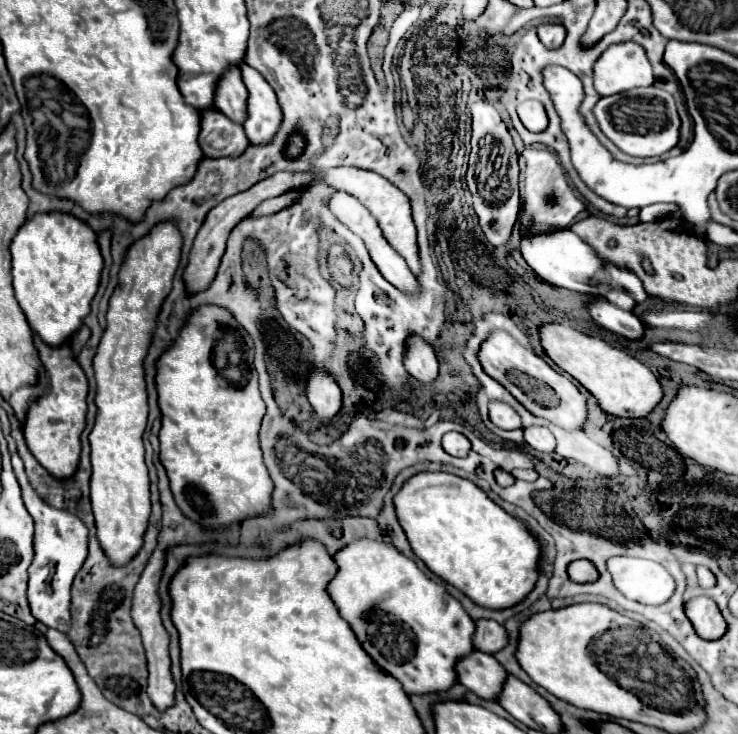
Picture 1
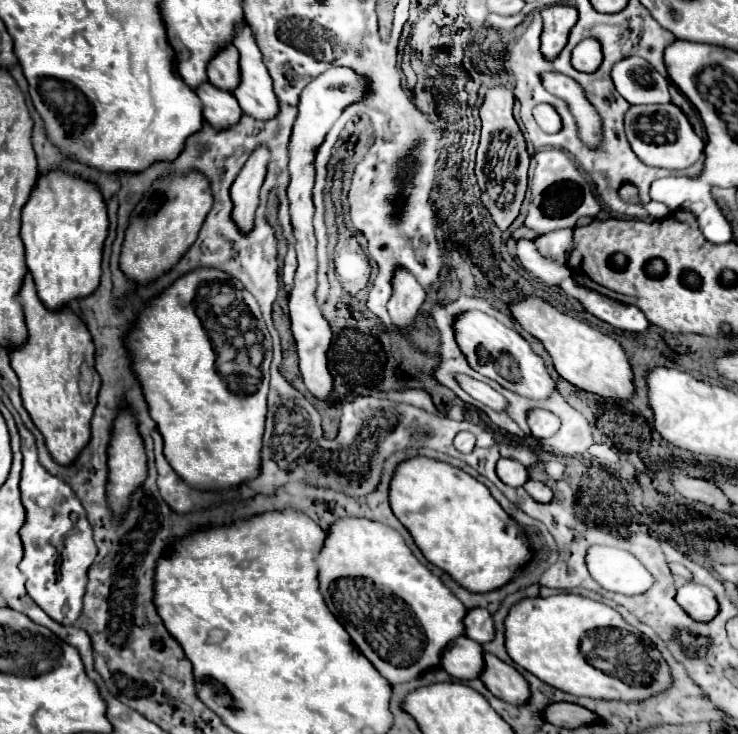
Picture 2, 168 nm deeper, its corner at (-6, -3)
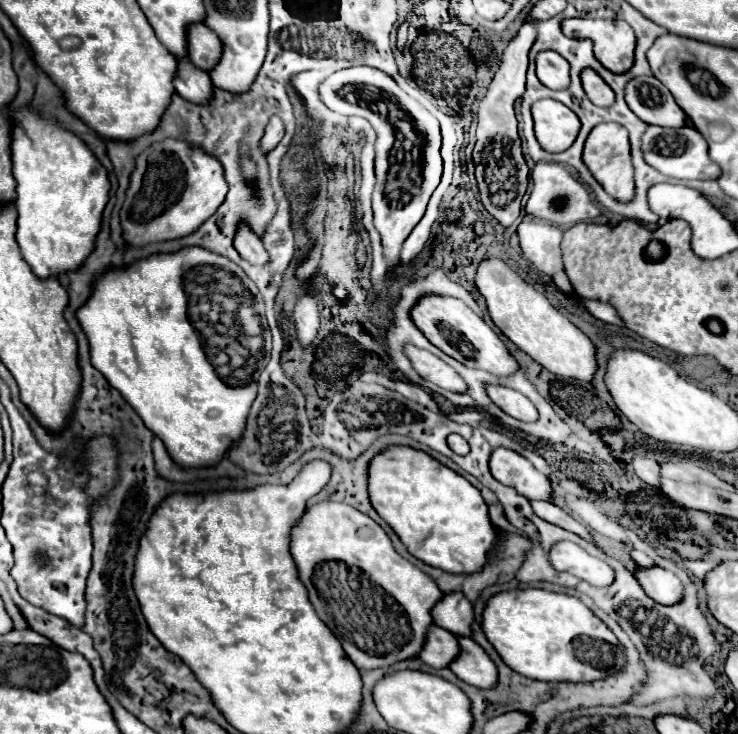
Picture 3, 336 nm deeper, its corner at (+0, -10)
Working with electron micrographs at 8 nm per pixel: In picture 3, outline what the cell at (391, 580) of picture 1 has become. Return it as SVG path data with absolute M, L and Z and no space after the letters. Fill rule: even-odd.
M322 501L306 509L296 525L290 553L316 615L330 627L358 669L392 667L418 657L426 631L434 625L432 609L444 593L432 577L396 555L390 537L376 521L350 505ZM324 563L330 565L316 589L316 567Z

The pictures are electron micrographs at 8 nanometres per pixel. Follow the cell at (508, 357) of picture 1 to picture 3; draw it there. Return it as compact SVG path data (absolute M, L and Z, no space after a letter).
M424 297L420 303L412 309L412 321L416 327L428 337L430 343L434 343L440 351L450 355L452 359L464 363L466 367L484 369L496 377L510 377L514 375L520 365L504 345L504 341L498 337L496 331L492 331L464 301L452 299L452 297Z

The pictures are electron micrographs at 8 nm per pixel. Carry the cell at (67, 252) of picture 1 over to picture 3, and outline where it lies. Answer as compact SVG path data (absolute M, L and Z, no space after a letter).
M12 109L12 117L14 117L14 133L12 133L12 163L14 163L14 179L16 179L16 211L18 211L18 233L16 233L16 241L22 249L22 257L24 261L30 265L32 273L38 279L50 279L50 277L60 277L62 273L68 271L78 271L82 267L82 263L86 263L86 259L90 257L90 253L96 247L96 235L100 231L100 219L102 219L102 211L108 203L108 191L110 191L110 183L108 183L108 175L106 169L96 161L96 157L92 155L92 151L84 145L84 141L80 141L76 135L72 135L70 131L64 131L60 127L56 127L52 121L44 121L36 111L16 111Z

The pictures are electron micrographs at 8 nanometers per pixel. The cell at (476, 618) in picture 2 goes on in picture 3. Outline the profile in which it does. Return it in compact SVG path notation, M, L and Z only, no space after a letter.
M462 593L444 595L444 599L434 607L432 613L438 627L458 637L472 637L474 609L472 609L472 603L466 601Z

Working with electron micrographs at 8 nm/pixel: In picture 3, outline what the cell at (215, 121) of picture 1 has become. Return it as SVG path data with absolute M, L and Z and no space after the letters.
M184 59L184 63L178 65L178 77L174 87L178 95L196 105L208 105L214 99L214 87L210 75L206 71L196 71L190 59Z

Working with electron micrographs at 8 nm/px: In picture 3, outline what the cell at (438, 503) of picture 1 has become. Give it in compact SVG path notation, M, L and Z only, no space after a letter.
M394 445L378 453L370 463L368 491L372 507L396 531L396 535L400 535L400 541L408 547L408 553L430 567L442 569L452 575L480 573L488 563L488 553L492 553L494 547L500 543L500 533L490 521L488 505L484 503L480 491L470 485L462 475L444 467L424 451Z

